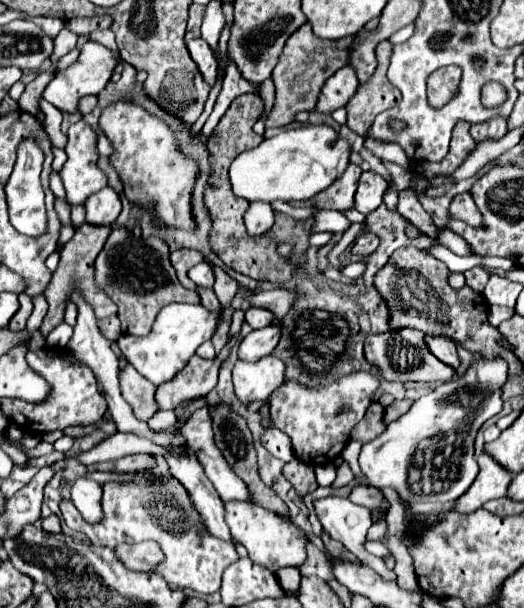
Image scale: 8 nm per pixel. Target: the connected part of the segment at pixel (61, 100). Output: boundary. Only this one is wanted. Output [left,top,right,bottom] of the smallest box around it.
[43,41,121,113]

